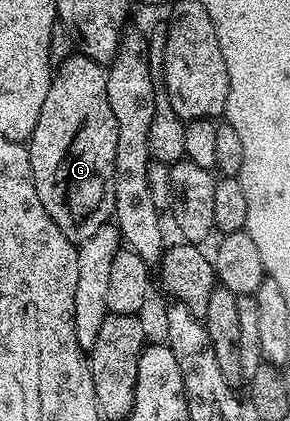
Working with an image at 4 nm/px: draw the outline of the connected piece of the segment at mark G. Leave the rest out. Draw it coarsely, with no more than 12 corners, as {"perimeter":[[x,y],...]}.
{"perimeter":[[106,67],[52,71],[27,143],[33,187],[74,244],[114,217]]}

